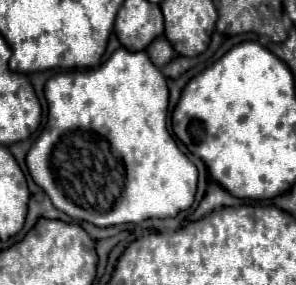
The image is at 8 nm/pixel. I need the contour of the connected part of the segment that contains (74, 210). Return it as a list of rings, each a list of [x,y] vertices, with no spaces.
[[[119,47],[103,65],[93,69],[77,69],[69,73],[61,73],[45,83],[45,99],[49,105],[49,117],[47,125],[41,131],[41,135],[35,139],[33,147],[27,153],[27,169],[33,177],[33,181],[51,197],[53,205],[67,213],[73,219],[89,221],[97,227],[109,227],[109,225],[121,225],[121,223],[139,223],[145,219],[161,219],[161,217],[175,217],[179,211],[191,207],[197,191],[197,167],[179,151],[175,139],[167,131],[167,107],[169,107],[169,89],[167,79],[163,73],[147,59],[145,51],[125,51]]]

